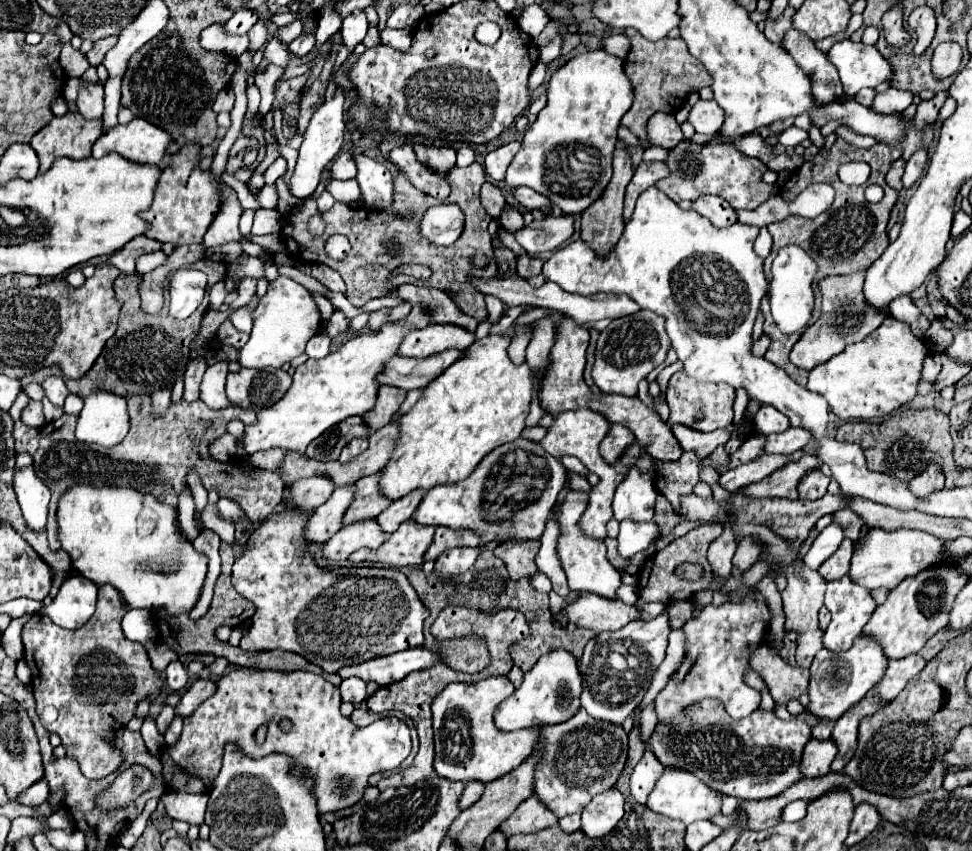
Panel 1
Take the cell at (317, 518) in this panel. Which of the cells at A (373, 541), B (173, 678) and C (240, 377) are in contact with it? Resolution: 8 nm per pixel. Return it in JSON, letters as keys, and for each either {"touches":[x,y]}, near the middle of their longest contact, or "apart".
{"A":{"touches":[332,536]},"B":"apart","C":"apart"}

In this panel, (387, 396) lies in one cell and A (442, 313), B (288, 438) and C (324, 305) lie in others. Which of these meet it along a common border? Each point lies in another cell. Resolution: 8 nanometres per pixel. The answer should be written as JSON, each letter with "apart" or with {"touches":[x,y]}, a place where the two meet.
{"A":"apart","B":{"touches":[374,402]},"C":"apart"}

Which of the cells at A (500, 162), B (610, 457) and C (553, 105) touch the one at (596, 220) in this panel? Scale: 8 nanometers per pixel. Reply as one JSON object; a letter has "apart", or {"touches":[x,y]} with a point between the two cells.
{"A":"apart","B":"apart","C":{"touches":[608,182]}}

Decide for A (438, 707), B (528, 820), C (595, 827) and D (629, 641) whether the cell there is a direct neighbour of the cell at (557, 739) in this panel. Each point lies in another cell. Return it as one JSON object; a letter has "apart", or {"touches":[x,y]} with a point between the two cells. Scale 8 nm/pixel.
{"A":{"touches":[537,740]},"B":{"touches":[545,806]},"C":{"touches":[593,797]},"D":{"touches":[598,718]}}

